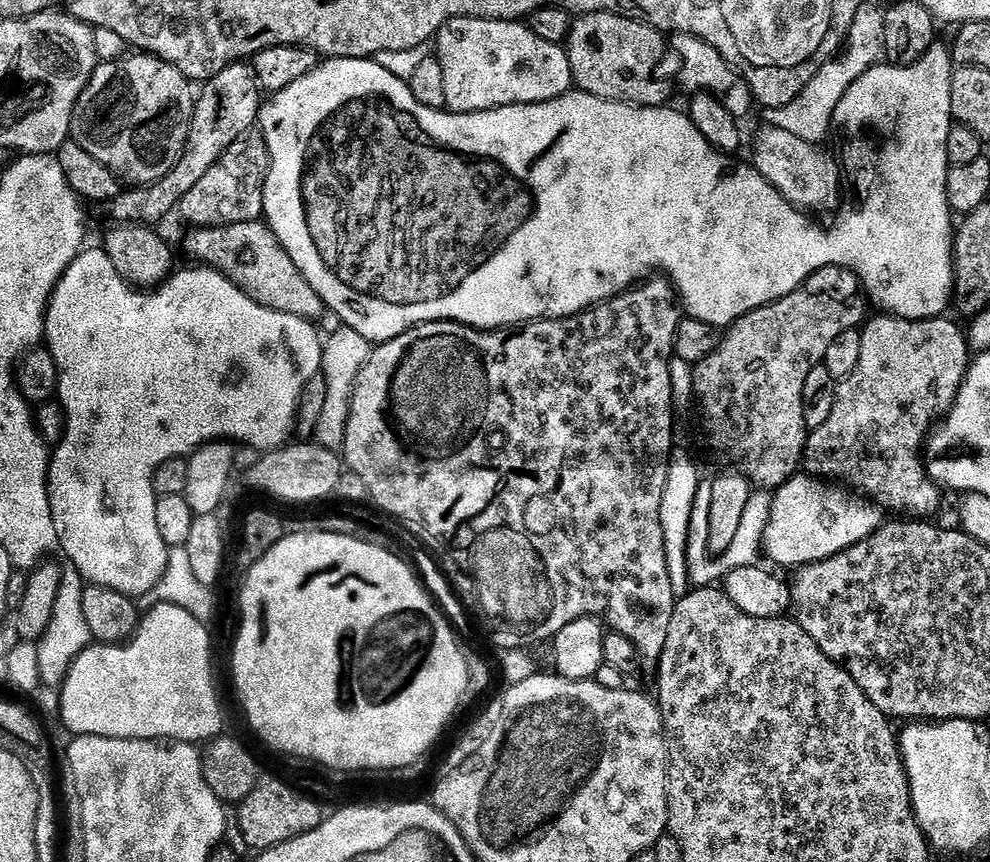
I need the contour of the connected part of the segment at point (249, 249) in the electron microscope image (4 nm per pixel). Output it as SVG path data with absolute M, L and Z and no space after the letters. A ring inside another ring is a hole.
M251 220L237 224L223 224L217 228L192 228L189 233L184 240L184 248L196 259L193 261L220 272L231 284L238 286L238 290L242 290L242 294L246 294L251 300L258 302L258 306L266 306L270 310L282 314L294 314L294 318L302 318L309 322L319 321L319 316L325 315L324 299L316 293L314 286L310 286L310 282L306 282L306 278L298 270L294 258L290 258L290 254L278 242L278 238L267 223Z

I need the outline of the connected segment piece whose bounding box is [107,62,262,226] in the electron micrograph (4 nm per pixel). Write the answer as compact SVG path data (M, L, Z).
M237 62L214 74L199 89L194 100L188 137L179 160L165 176L153 184L125 187L107 205L111 218L118 224L147 224L160 226L168 215L179 209L182 198L198 186L198 181L222 158L222 154L238 138L249 135L257 127L262 107L262 89L251 63Z

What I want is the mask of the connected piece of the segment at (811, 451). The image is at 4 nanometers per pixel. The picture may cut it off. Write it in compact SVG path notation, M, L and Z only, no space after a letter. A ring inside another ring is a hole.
M891 314L874 316L863 325L862 355L858 367L850 378L839 381L830 418L826 418L822 426L809 431L802 468L809 476L839 482L863 494L869 501L879 504L881 509L917 512L920 515L917 517L924 518L932 508L934 485L927 478L921 459L919 462L916 458L916 451L919 448L921 451L934 421L947 413L960 393L960 384L970 363L968 338L965 329L959 328L949 318L901 320Z

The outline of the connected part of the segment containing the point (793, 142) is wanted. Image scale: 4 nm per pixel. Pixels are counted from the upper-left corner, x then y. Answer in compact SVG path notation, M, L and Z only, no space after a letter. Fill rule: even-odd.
M764 128L752 144L751 167L797 210L835 213L842 199L842 169L837 157L833 153L831 156L823 143L811 144L781 128Z

